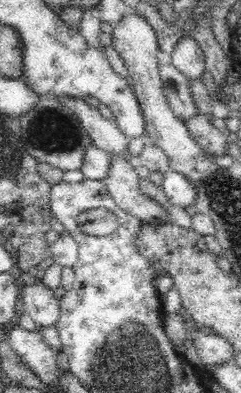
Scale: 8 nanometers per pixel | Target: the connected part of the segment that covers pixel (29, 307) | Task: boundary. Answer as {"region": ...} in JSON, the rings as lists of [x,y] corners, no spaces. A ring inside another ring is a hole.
{"region":[[[43,283],[23,284],[21,288],[23,310],[43,328],[55,326],[59,320],[59,299],[53,291]]]}

